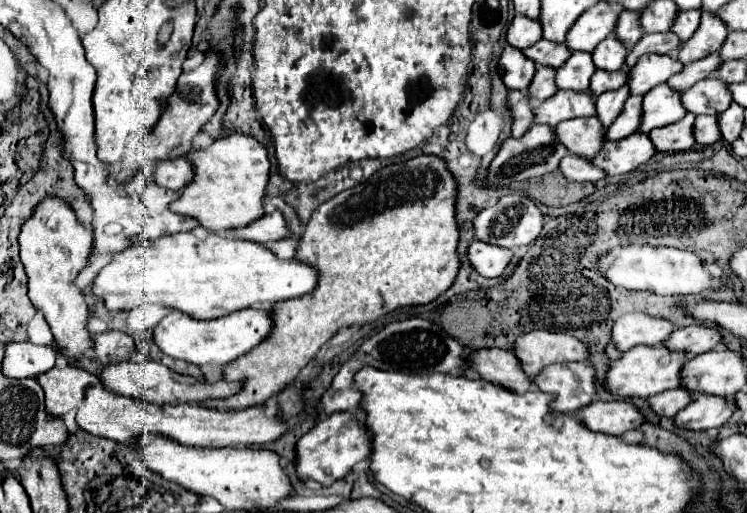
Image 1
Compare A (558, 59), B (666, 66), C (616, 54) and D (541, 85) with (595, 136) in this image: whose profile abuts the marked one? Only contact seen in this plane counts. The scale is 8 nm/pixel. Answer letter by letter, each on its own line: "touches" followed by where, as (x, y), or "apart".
A: apart
B: apart
C: apart
D: apart

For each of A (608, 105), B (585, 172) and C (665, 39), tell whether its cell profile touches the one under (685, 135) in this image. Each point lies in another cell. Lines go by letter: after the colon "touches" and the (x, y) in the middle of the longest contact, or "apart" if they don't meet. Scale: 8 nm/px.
A: apart
B: apart
C: apart

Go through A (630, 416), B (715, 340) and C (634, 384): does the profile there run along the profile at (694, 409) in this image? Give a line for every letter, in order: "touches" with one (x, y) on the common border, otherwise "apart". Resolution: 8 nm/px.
A: apart
B: apart
C: apart

